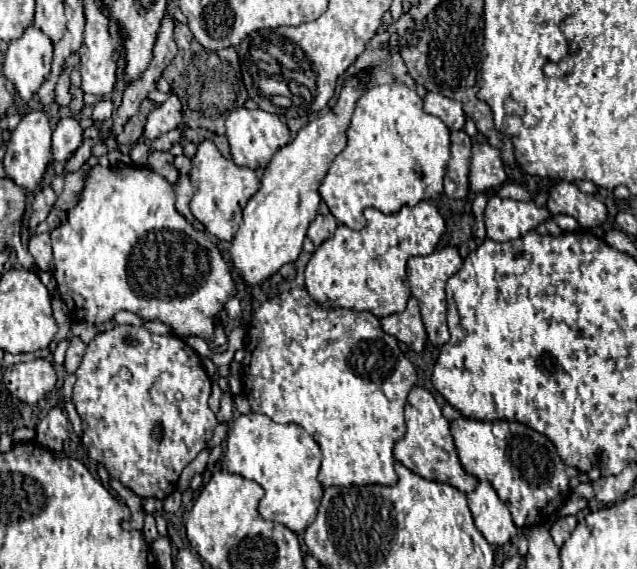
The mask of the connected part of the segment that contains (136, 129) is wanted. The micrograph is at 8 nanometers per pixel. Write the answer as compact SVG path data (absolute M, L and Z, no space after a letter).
M145 99L142 101L141 106L142 108L139 110L139 114L133 116L133 118L127 122L127 126L123 128L123 132L117 134L115 137L117 144L129 144L129 146L131 146L131 144L137 143L143 136L146 114L151 110L151 106L153 106L154 109L157 104L149 99Z

